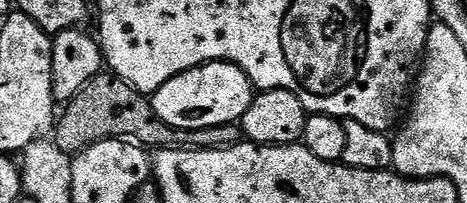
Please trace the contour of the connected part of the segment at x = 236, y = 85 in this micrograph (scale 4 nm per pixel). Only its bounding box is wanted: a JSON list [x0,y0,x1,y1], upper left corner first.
[150,60,257,134]

